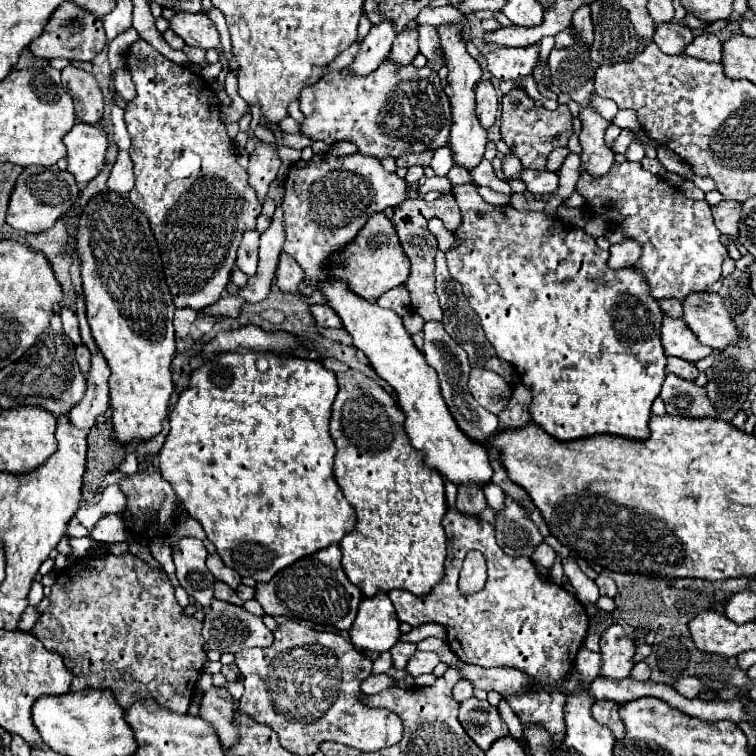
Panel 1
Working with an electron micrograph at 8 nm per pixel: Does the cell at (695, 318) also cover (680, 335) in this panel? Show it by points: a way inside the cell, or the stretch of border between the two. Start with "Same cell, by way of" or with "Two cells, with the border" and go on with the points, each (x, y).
Two cells, with the border (682, 317), (686, 326), (695, 334), (695, 337), (702, 344), (709, 346), (713, 350)

